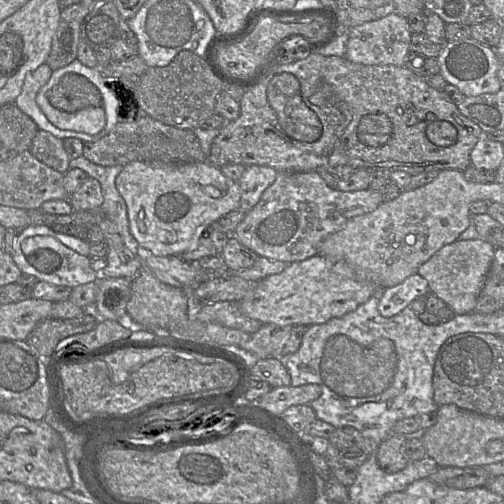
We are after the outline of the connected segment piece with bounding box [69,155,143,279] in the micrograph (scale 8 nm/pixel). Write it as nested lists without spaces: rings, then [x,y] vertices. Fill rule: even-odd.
[[[81,155],[70,160],[69,168],[82,169],[88,176],[98,180],[102,188],[104,201],[101,205],[101,210],[103,212],[103,221],[101,221],[99,226],[104,235],[104,240],[108,245],[108,253],[106,257],[107,266],[99,273],[99,277],[133,279],[142,267],[143,251],[130,233],[127,205],[115,184],[116,177],[122,171],[123,166],[100,166]]]

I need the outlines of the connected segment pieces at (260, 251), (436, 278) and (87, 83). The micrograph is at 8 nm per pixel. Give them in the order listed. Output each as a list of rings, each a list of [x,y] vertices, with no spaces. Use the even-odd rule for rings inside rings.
[[[316,171],[278,172],[275,181],[238,224],[233,236],[258,256],[287,264],[303,261],[318,254],[320,244],[329,234],[341,230],[351,218],[374,211],[381,203],[378,191],[331,189]]]
[[[481,239],[456,240],[438,250],[417,273],[427,281],[430,293],[448,305],[455,315],[468,314],[474,311],[494,259],[494,250],[492,244]]]
[[[70,72],[63,75],[50,90],[47,87],[46,82],[39,89],[36,103],[55,127],[87,134],[96,134],[104,128],[106,116],[102,107],[102,94],[88,77]]]

